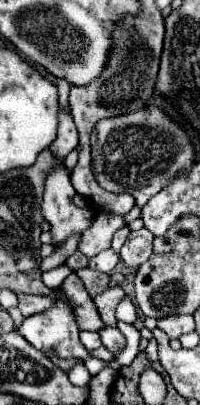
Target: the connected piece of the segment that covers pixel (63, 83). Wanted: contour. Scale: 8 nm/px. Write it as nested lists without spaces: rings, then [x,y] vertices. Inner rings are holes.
[[[57,78],[55,85],[58,89],[59,93],[59,106],[62,109],[69,110],[69,92],[70,92],[70,84],[66,79]]]

